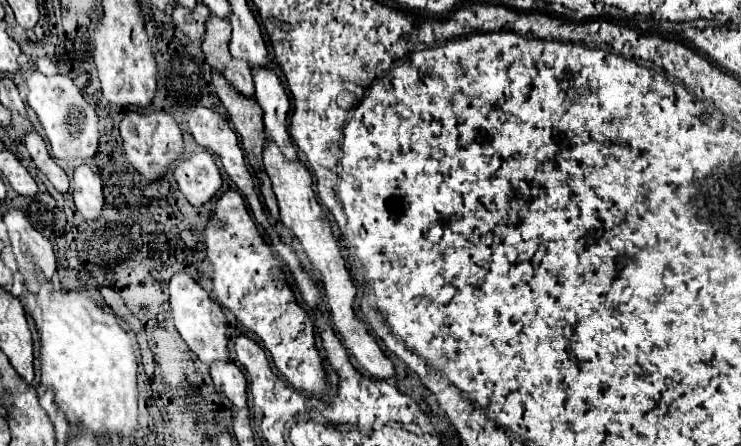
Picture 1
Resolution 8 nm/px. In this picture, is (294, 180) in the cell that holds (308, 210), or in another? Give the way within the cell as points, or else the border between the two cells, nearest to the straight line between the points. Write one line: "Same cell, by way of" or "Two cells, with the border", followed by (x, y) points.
Same cell, by way of (298, 197)

